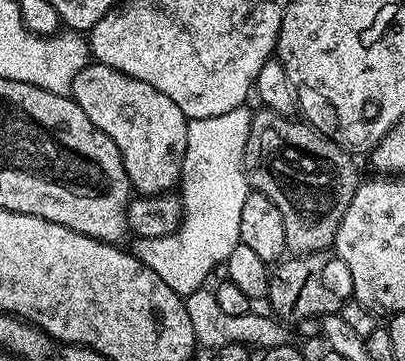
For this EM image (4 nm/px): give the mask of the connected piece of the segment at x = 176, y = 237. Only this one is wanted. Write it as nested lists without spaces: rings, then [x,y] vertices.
[[[234,108],[223,116],[190,120],[187,124],[185,159],[182,160],[179,194],[183,219],[179,229],[163,237],[135,237],[129,252],[179,296],[204,288],[215,269],[239,245],[241,214],[251,192],[244,173],[244,149],[252,127],[252,110]]]

